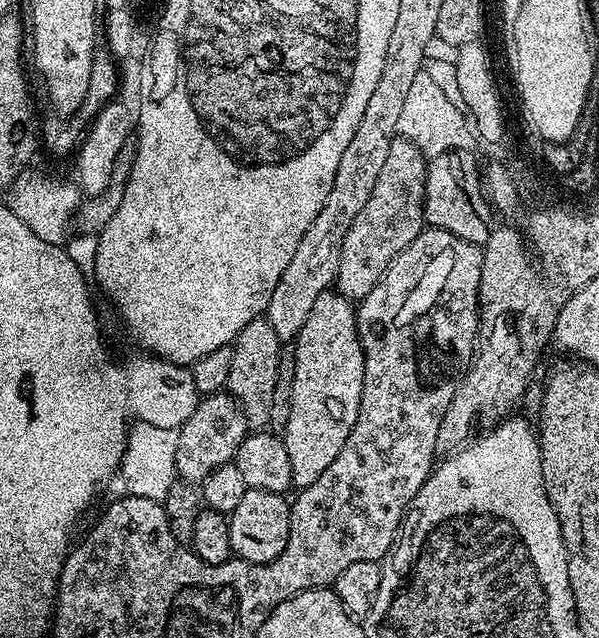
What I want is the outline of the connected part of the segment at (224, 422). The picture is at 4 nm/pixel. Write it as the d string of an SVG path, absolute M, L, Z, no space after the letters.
M225 391L202 396L195 415L178 429L179 451L175 451L178 478L185 483L204 483L215 470L236 458L237 448L249 432L250 427L236 397Z

